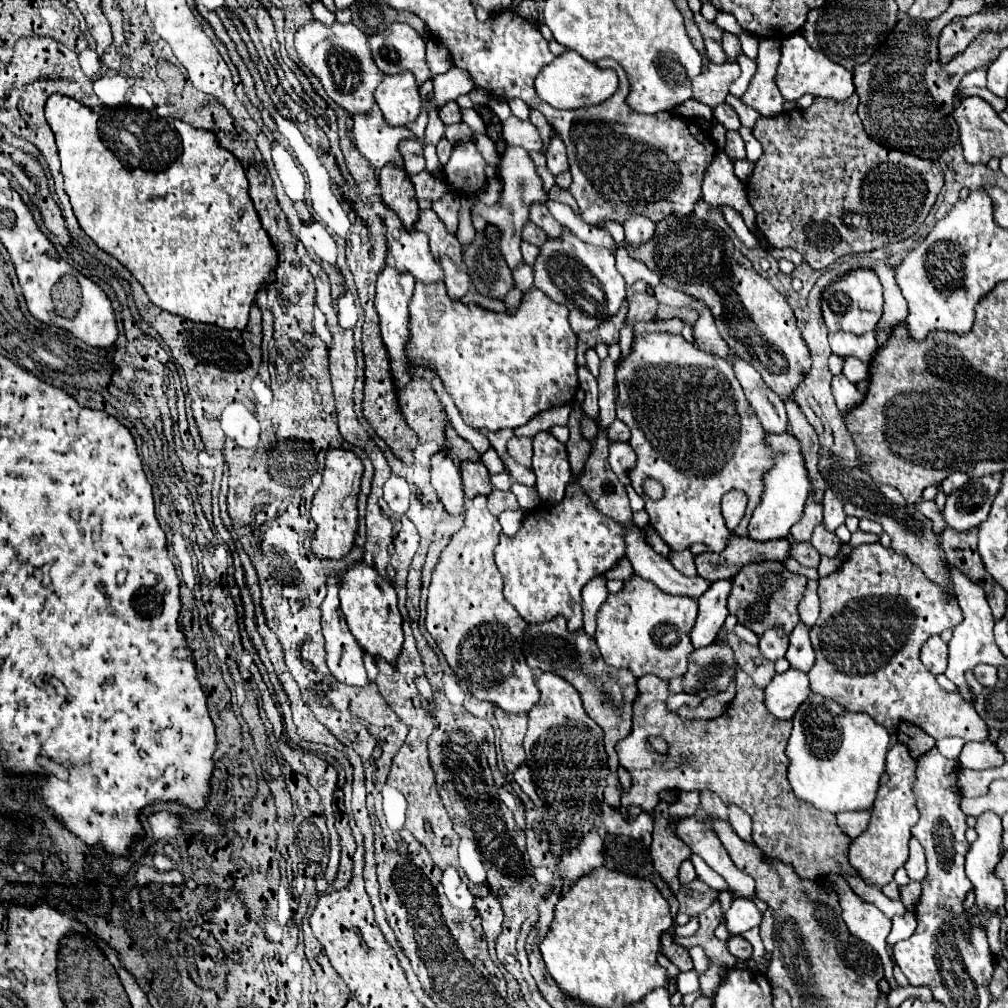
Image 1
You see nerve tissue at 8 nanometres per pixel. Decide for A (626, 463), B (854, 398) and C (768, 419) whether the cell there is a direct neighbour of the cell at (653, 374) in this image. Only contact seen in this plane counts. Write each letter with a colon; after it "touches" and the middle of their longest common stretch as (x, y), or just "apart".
A: touches (635, 461)
B: apart
C: touches (745, 395)

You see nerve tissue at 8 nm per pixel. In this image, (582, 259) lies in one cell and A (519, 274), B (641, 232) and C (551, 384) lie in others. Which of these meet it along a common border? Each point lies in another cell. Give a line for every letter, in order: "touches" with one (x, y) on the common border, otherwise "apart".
A: touches (533, 275)
B: apart
C: touches (558, 303)

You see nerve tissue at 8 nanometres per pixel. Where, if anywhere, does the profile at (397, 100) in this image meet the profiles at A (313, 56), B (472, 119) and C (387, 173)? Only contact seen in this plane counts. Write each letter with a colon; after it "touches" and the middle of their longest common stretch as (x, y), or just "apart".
A: touches (376, 89)
B: apart
C: apart

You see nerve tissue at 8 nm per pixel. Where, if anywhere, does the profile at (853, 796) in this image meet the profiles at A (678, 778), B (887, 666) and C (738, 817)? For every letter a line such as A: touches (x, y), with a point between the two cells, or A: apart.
A: touches (791, 784)
B: touches (855, 711)
C: apart

